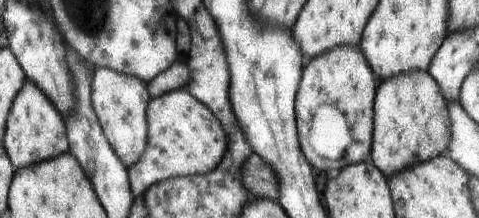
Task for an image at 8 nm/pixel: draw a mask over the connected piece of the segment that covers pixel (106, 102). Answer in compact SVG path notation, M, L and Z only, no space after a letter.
M95 67L95 74L92 80L91 104L97 114L99 124L103 128L103 134L107 142L111 144L113 152L119 156L121 164L129 170L139 162L141 154L147 148L147 106L149 106L150 96L147 90L148 83L119 74L108 68Z

